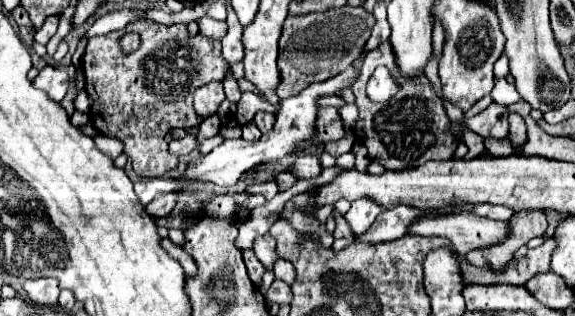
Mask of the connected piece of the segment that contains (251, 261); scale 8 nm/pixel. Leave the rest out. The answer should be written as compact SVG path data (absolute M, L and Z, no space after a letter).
M243 250L243 260L245 260L245 266L247 266L247 272L249 272L249 278L255 286L259 286L261 282L261 276L265 274L265 266L257 260L255 252L253 250Z

